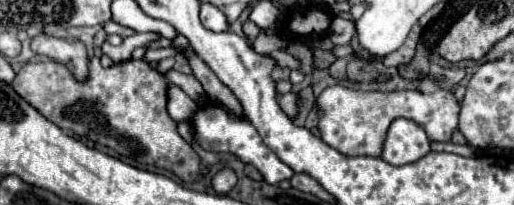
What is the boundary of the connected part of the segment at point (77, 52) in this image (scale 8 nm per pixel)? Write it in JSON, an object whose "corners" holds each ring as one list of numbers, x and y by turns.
{"corners":[[41,33,31,39,31,49,33,53,47,55,49,59,63,63,79,81,87,77,89,61,87,61,85,45,81,41,67,41,67,39,57,39]]}

